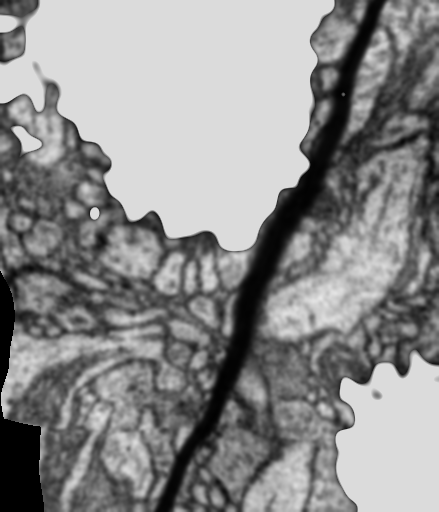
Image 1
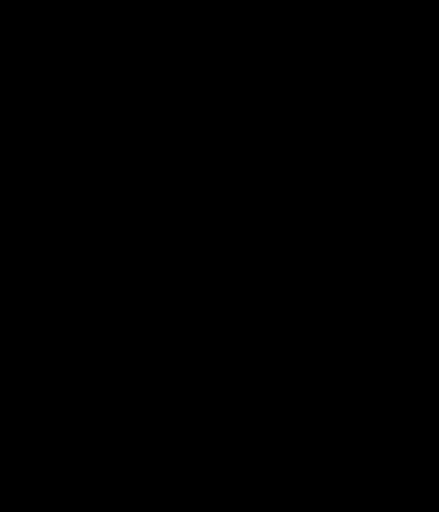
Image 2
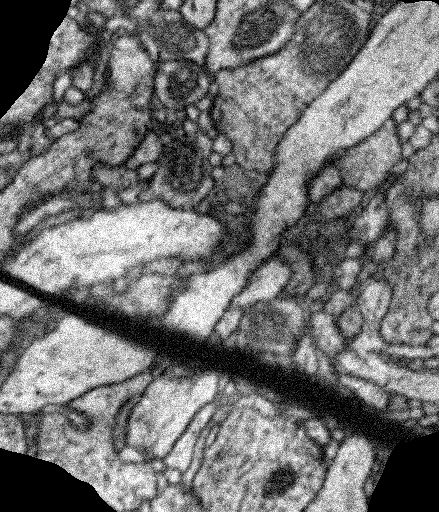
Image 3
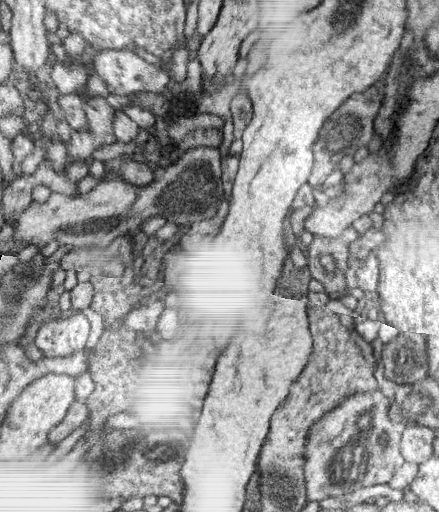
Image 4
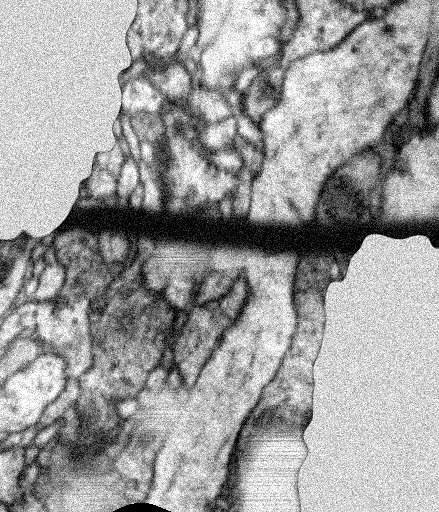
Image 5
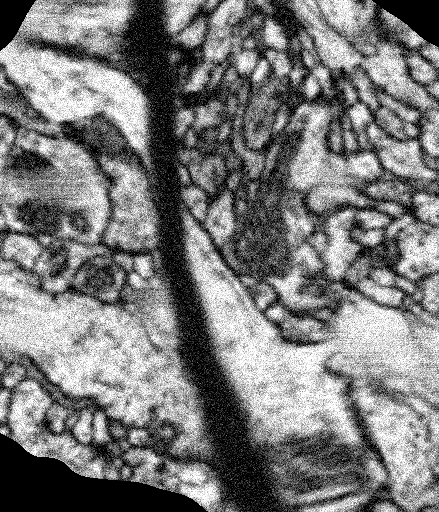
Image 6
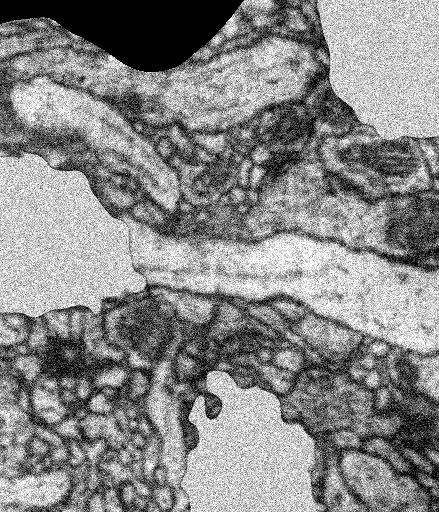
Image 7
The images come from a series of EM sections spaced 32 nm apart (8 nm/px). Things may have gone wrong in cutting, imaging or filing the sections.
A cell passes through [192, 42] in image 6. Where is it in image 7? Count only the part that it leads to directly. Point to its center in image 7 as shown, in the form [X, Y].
[339, 501]

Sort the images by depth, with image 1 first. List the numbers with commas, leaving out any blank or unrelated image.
1, 3, 5, 7, 4, 6

